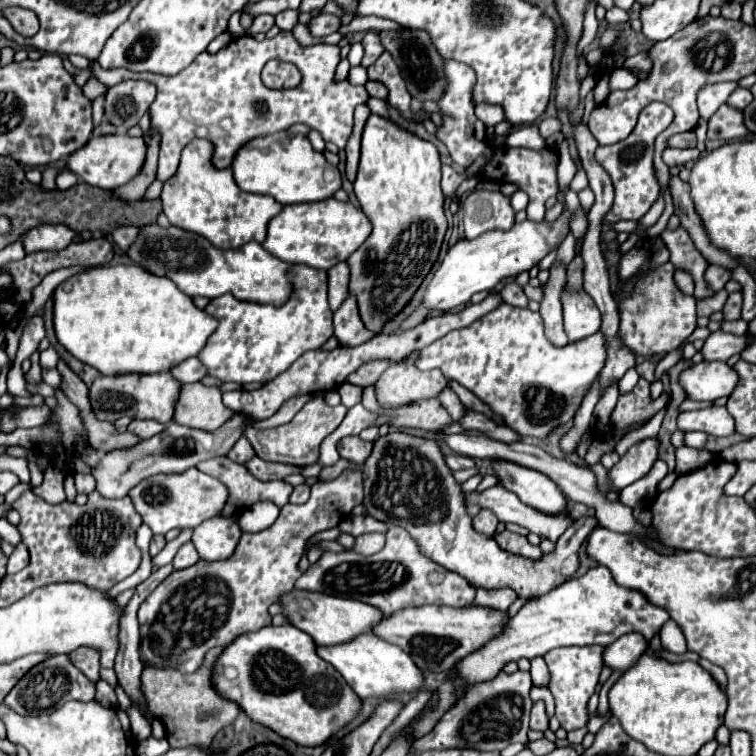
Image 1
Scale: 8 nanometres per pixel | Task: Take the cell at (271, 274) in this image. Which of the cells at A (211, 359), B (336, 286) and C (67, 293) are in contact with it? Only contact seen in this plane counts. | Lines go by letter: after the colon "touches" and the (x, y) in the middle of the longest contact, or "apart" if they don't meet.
A: touches (261, 302)
B: apart
C: touches (163, 277)

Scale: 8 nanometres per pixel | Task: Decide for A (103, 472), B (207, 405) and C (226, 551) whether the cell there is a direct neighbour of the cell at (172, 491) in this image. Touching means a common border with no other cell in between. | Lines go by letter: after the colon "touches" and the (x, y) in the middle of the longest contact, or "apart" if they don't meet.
A: touches (157, 474)
B: apart
C: touches (206, 520)

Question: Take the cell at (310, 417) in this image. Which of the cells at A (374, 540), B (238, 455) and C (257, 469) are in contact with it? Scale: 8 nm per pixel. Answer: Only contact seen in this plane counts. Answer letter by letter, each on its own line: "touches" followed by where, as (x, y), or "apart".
A: apart
B: touches (250, 444)
C: touches (278, 462)

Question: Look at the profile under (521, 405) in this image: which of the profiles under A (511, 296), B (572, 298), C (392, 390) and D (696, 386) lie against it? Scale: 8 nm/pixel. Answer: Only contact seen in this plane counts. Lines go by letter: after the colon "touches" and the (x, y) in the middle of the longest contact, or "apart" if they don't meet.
A: touches (513, 306)
B: touches (584, 338)
C: touches (430, 369)
D: apart

